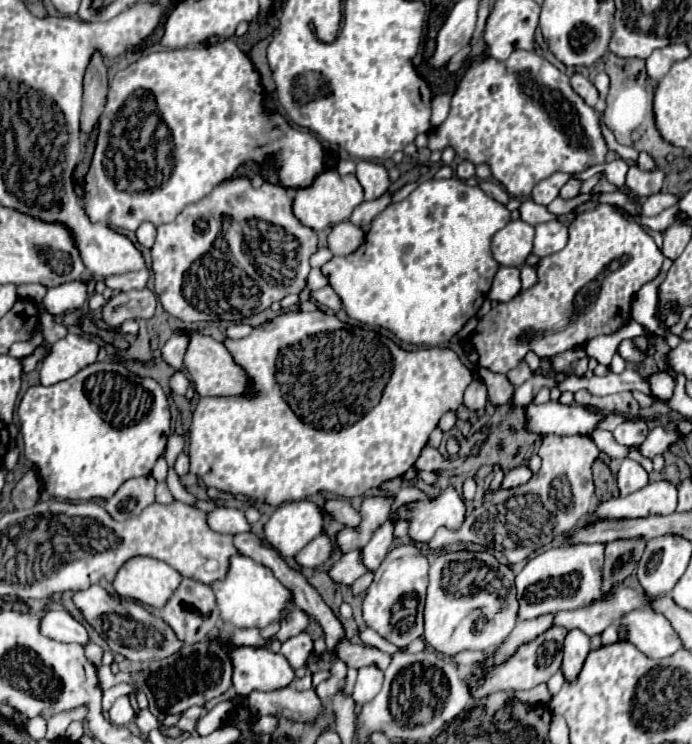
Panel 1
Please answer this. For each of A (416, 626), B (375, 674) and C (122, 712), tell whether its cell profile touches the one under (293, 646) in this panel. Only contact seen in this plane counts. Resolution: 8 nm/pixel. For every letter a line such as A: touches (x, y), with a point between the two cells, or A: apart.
A: apart
B: apart
C: apart

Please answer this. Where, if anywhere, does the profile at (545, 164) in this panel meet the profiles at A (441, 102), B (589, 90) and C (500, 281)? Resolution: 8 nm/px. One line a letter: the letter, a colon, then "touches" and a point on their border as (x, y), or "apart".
A: touches (447, 115)
B: touches (581, 96)
C: apart

